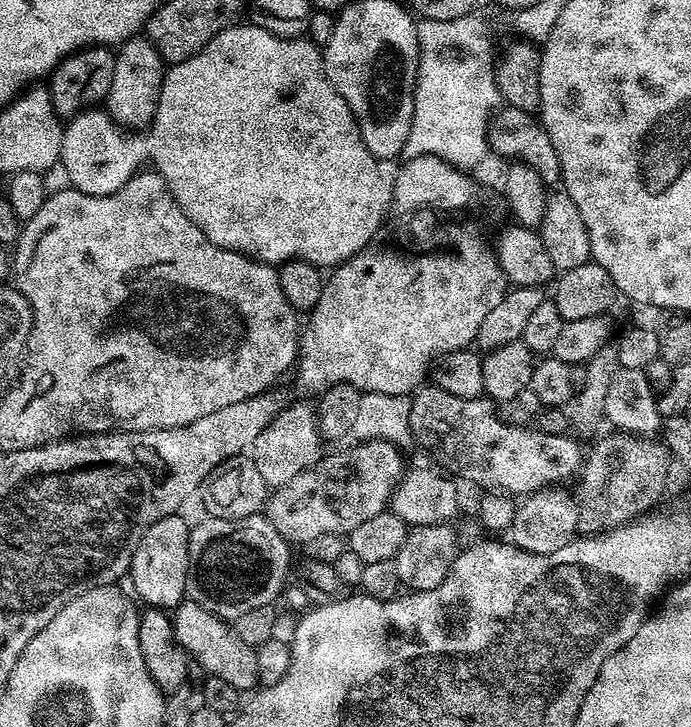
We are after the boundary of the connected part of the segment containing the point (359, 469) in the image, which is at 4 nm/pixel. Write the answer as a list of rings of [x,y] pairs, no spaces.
[[[385,440],[356,442],[349,452],[325,455],[314,470],[303,472],[270,496],[270,519],[289,545],[311,545],[322,534],[347,534],[389,507],[392,493],[401,484],[406,463],[401,449]]]

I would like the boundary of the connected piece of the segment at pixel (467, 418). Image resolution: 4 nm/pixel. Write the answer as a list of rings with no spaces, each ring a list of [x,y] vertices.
[[[424,386],[412,396],[412,405],[410,406],[410,430],[412,431],[412,439],[417,445],[421,444],[430,455],[433,456],[435,467],[443,470],[449,477],[455,478],[457,481],[465,480],[468,484],[477,484],[485,493],[499,493],[511,498],[527,498],[535,492],[543,492],[551,489],[553,486],[560,486],[563,480],[568,480],[572,475],[581,471],[582,465],[586,460],[585,453],[580,453],[579,439],[572,440],[571,435],[555,436],[554,434],[542,434],[539,428],[529,426],[522,428],[519,423],[511,423],[498,411],[497,405],[487,398],[458,398],[454,394],[446,394],[446,390],[435,386]]]

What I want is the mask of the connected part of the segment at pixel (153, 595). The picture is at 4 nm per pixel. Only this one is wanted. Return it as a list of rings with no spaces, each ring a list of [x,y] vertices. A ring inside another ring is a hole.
[[[183,515],[167,516],[154,522],[142,534],[134,550],[130,569],[131,591],[145,605],[161,610],[175,610],[185,599],[188,591],[188,534],[190,524],[183,520]]]

